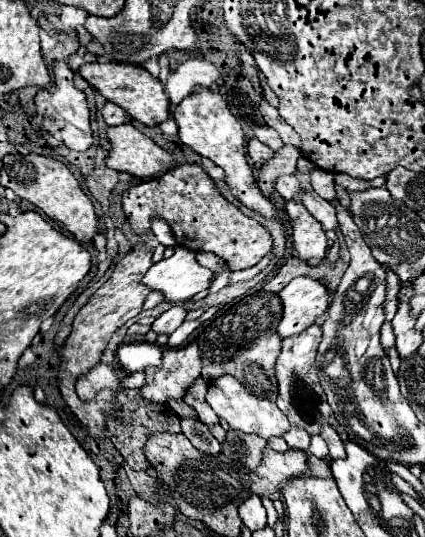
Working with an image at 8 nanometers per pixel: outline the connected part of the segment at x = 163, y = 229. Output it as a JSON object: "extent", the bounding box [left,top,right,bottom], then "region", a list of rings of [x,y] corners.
{"extent":[150,217,178,247],"region":[[[154,217],[150,223],[152,223],[152,231],[154,231],[156,239],[158,239],[162,245],[166,245],[166,247],[176,247],[176,245],[178,245],[178,241],[176,241],[170,225],[168,225],[162,217]]]}

